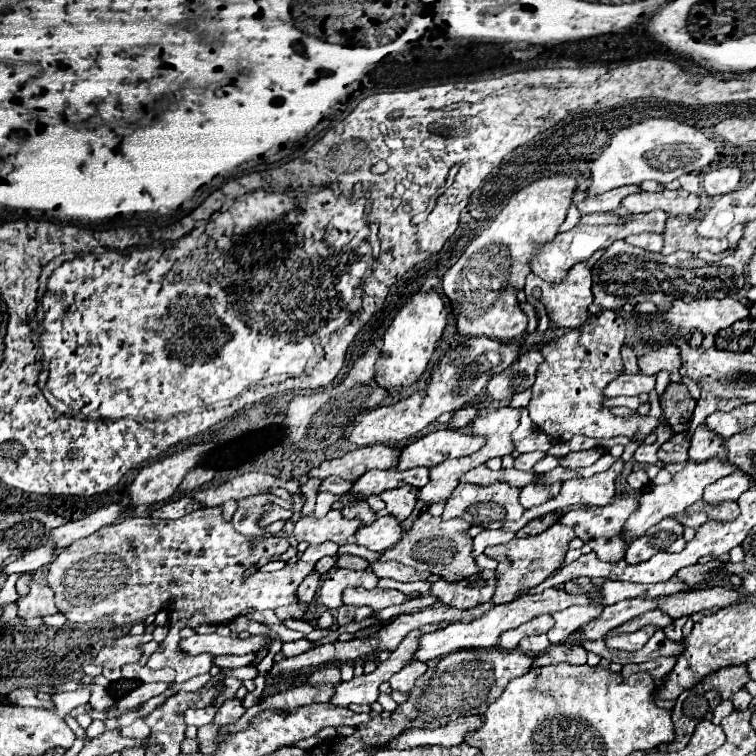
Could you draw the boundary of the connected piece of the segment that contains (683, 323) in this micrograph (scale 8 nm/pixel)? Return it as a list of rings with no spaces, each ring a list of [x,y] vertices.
[[[700,298],[692,302],[674,300],[672,308],[664,314],[662,322],[672,324],[670,328],[682,336],[690,336],[694,328],[702,334],[716,334],[722,328],[732,326],[738,320],[750,318],[750,306],[736,298]]]

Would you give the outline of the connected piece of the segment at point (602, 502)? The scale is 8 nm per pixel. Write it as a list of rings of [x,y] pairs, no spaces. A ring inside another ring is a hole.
[[[618,458],[606,472],[594,474],[592,478],[576,478],[576,480],[562,482],[560,494],[556,498],[548,500],[546,504],[542,504],[538,508],[526,510],[520,520],[504,522],[502,530],[518,532],[530,520],[540,518],[548,512],[560,512],[568,506],[584,506],[584,504],[586,506],[606,506],[606,504],[610,504],[616,494],[616,478],[620,476],[622,468],[624,468],[624,460]]]

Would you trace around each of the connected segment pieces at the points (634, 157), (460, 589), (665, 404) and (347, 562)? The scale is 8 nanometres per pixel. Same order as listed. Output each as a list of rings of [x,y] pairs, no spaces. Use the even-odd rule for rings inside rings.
[[[646,118],[620,130],[610,146],[594,160],[592,178],[588,188],[588,198],[614,190],[622,184],[642,184],[646,180],[656,180],[668,184],[682,174],[698,172],[716,158],[716,144],[706,138],[694,126],[682,124],[672,118]]]
[[[480,570],[458,582],[444,582],[442,578],[432,584],[432,594],[444,604],[454,608],[470,608],[480,602],[488,602],[496,590],[496,570]]]
[[[670,382],[664,394],[660,396],[660,406],[664,410],[664,418],[668,420],[670,428],[674,432],[684,432],[688,428],[688,422],[692,418],[696,400],[688,394],[684,384]]]
[[[344,554],[338,558],[336,565],[339,568],[361,571],[365,570],[368,567],[369,563],[366,559],[359,556]]]

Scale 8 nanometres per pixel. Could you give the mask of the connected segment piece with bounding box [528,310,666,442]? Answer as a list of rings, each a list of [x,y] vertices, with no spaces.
[[[604,310],[592,316],[584,326],[566,332],[564,336],[542,346],[544,362],[536,372],[536,382],[532,388],[532,398],[528,404],[530,420],[538,430],[552,436],[554,440],[568,442],[572,436],[592,436],[592,438],[614,438],[614,436],[638,436],[644,440],[658,422],[666,422],[664,418],[646,418],[632,416],[628,420],[614,416],[604,406],[604,388],[622,374],[620,348],[626,338],[626,320],[614,312]]]

